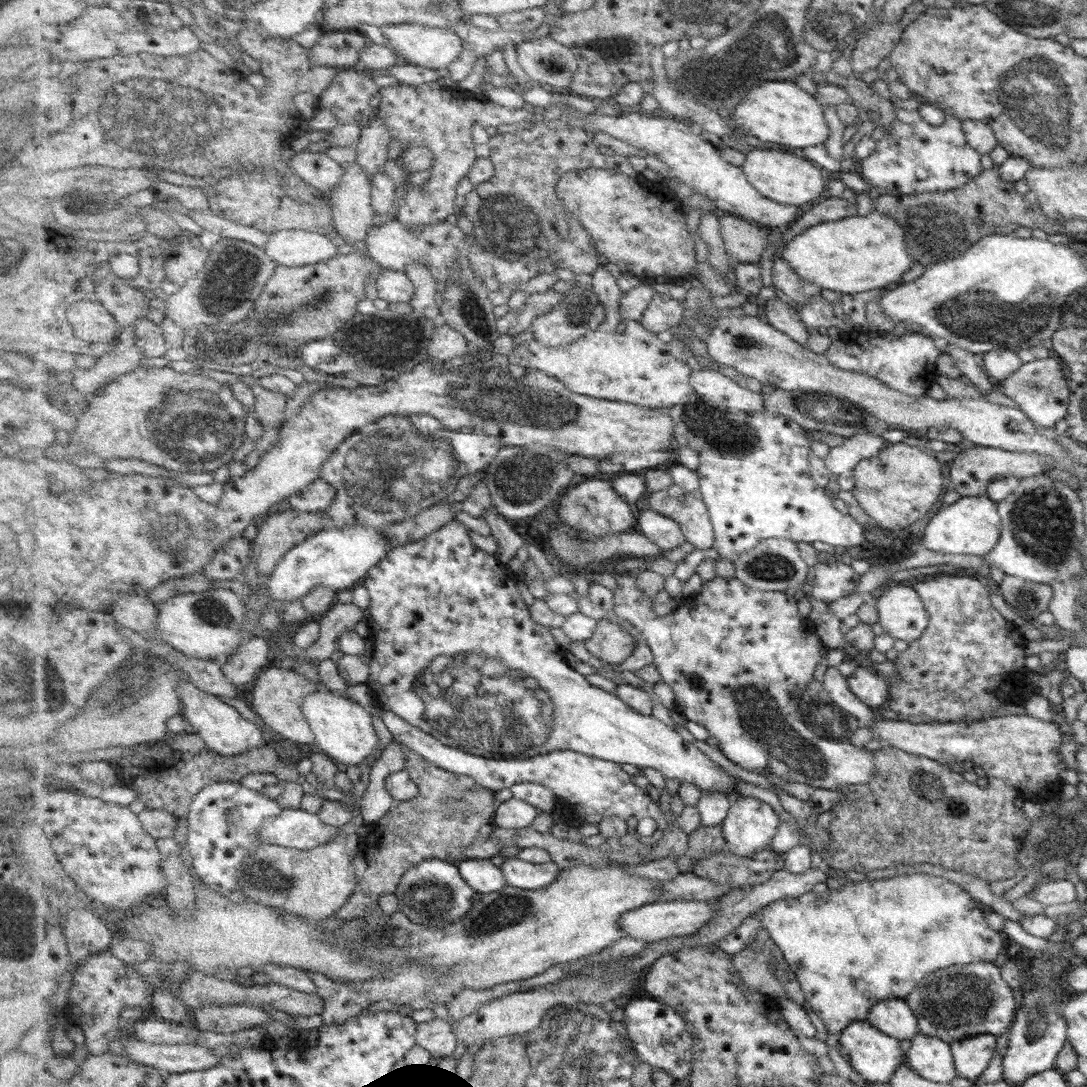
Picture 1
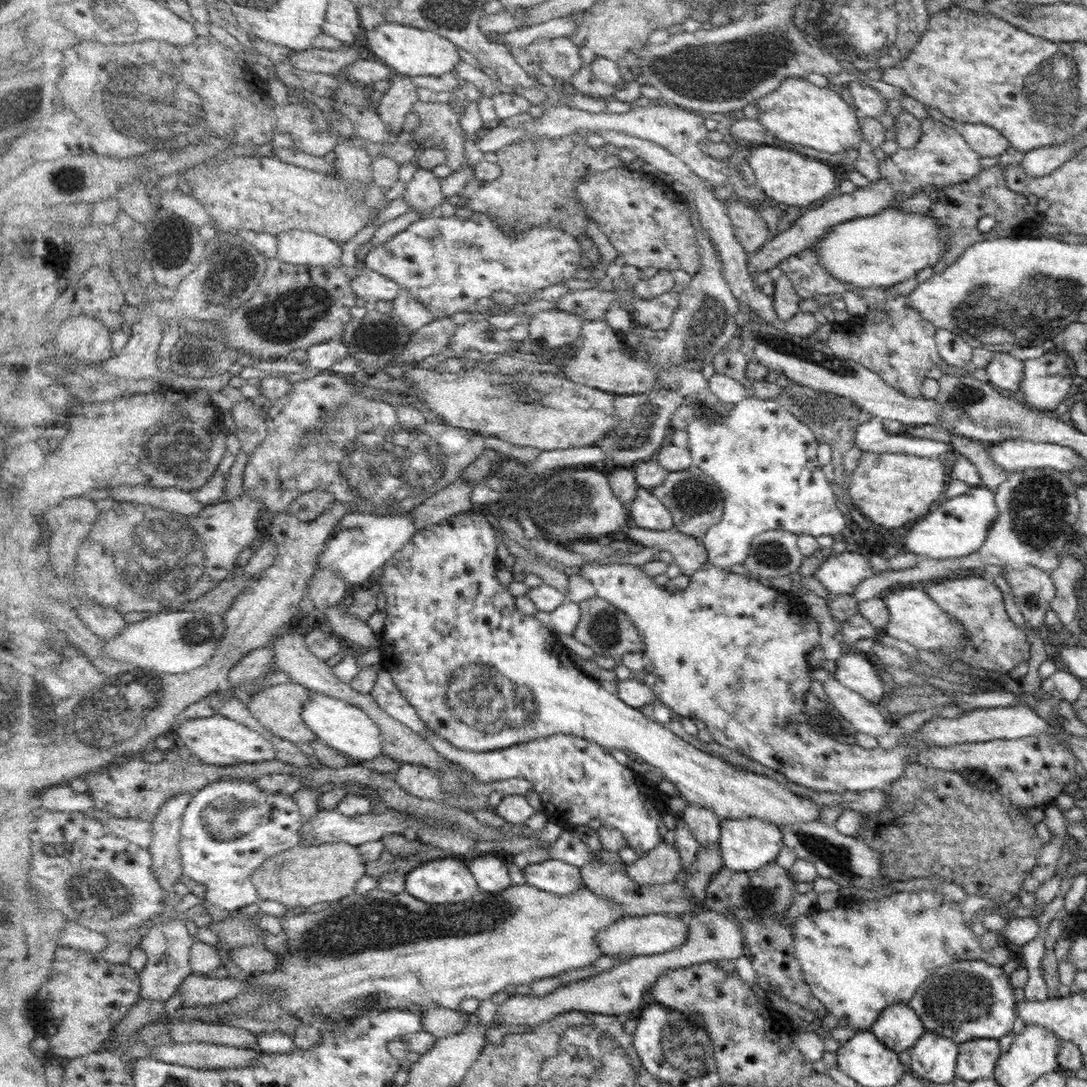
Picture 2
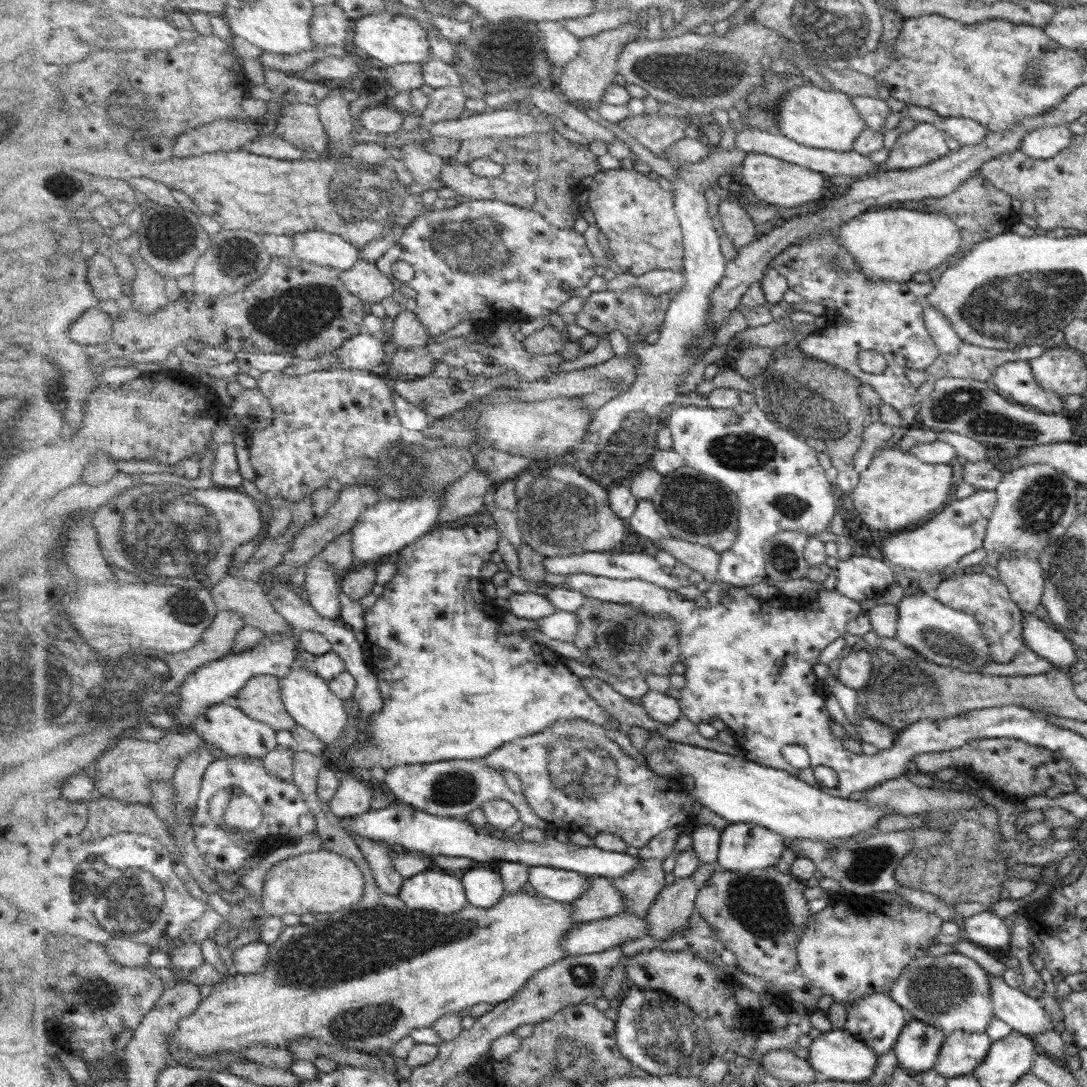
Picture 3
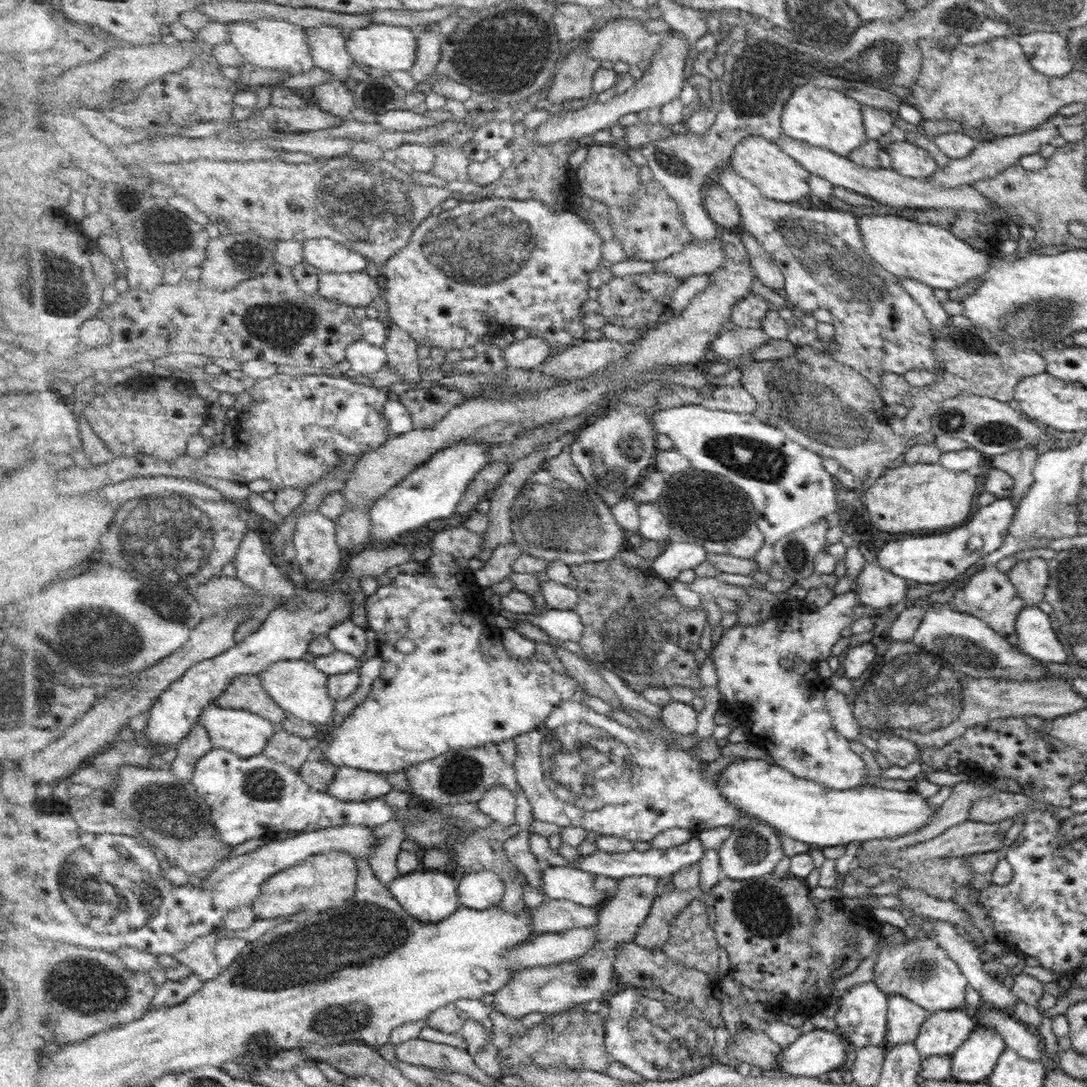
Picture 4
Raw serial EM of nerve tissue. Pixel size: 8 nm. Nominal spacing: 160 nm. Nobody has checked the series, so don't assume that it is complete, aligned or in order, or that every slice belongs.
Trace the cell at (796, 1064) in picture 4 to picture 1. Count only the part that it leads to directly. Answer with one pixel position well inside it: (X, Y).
(874, 1055)

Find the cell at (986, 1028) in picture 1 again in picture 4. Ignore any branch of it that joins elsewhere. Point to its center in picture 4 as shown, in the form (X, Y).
(918, 968)

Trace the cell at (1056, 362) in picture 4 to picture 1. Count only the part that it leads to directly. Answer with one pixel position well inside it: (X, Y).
(1039, 388)

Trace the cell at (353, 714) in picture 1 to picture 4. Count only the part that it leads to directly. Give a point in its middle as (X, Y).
(302, 689)

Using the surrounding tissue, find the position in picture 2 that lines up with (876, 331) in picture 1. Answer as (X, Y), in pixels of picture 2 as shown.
(880, 329)

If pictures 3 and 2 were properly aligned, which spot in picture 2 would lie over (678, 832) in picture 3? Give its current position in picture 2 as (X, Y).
(675, 834)

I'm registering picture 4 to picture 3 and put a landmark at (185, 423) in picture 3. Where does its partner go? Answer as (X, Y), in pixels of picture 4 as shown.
(185, 426)

